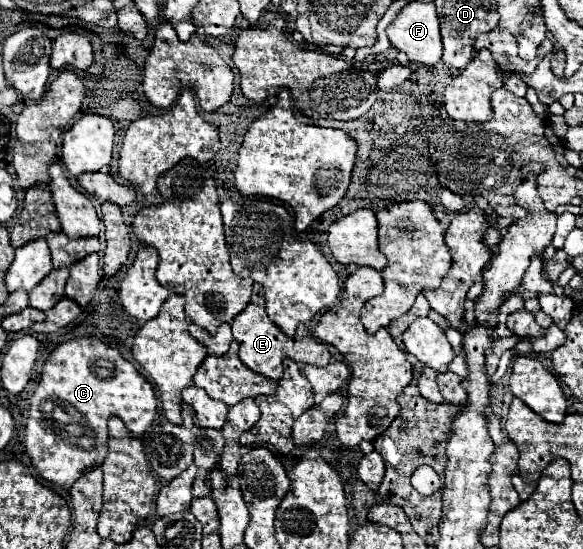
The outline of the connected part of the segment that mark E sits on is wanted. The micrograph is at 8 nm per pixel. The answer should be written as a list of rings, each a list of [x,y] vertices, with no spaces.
[[[251,295],[251,301],[253,299],[255,299],[255,303],[261,303],[261,305],[250,302],[241,311],[241,315],[235,315],[235,319],[231,321],[233,337],[239,343],[239,359],[249,369],[253,369],[255,373],[261,373],[265,377],[267,375],[279,375],[279,379],[281,379],[285,357],[295,359],[297,363],[309,363],[309,365],[317,365],[317,367],[325,367],[331,361],[331,353],[329,353],[327,345],[323,341],[319,341],[315,335],[311,335],[305,325],[297,327],[295,337],[287,337],[275,323],[271,323],[271,319],[267,319],[267,313],[265,313],[265,307],[263,307],[265,305],[263,295],[261,295],[261,299]]]

